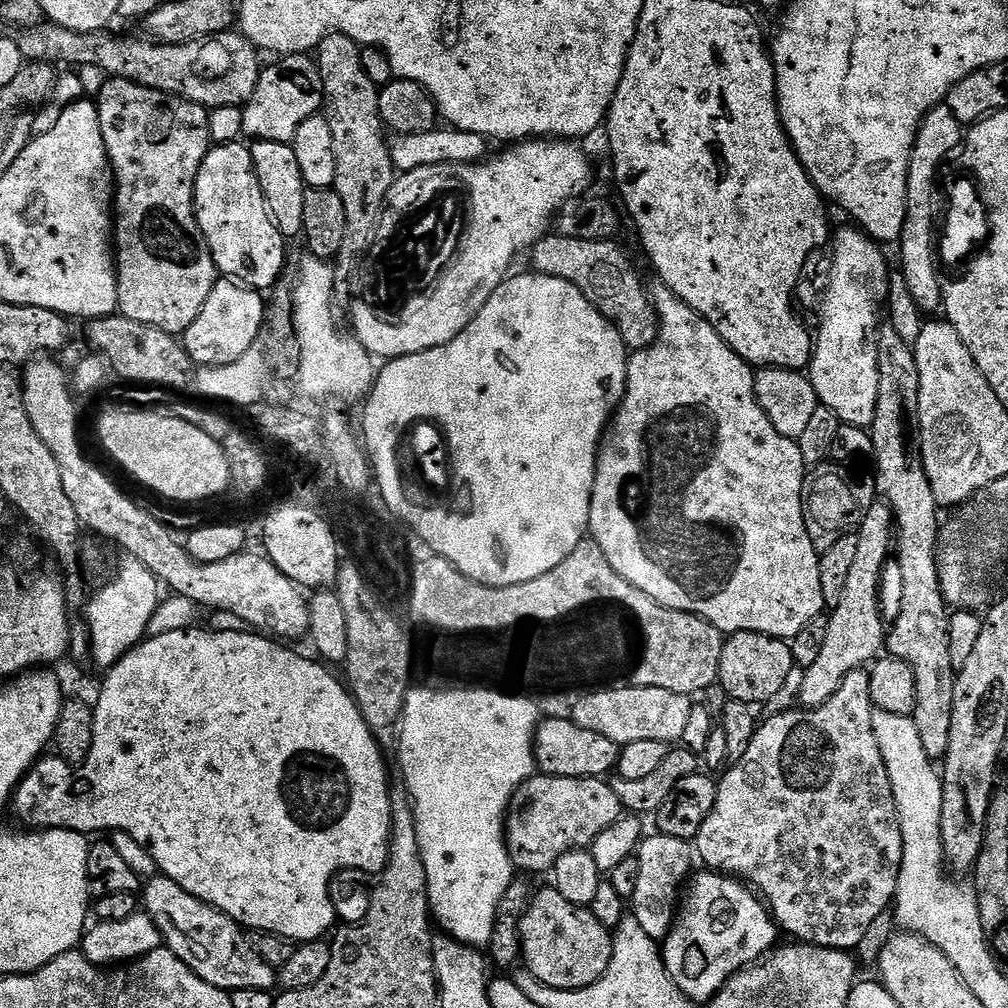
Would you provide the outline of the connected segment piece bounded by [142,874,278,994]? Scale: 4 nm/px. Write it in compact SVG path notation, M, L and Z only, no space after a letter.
M159 874L151 877L142 888L142 908L154 926L158 926L161 941L174 953L202 982L220 988L226 993L238 990L272 990L278 984L278 972L271 968L247 940L245 929L236 924L217 908L186 894L178 882L169 876Z

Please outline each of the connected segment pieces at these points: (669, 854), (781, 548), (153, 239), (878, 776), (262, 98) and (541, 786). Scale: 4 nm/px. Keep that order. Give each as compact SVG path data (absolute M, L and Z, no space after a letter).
M661 834L653 835L640 842L636 856L638 887L630 897L630 912L638 918L638 926L642 926L642 930L646 930L652 940L660 942L667 936L672 928L672 921L676 919L678 905L682 900L682 889L693 871L691 868L694 852L689 841Z
M659 282L653 284L650 299L652 307L656 309L656 317L660 319L660 329L656 341L650 347L629 355L624 397L600 438L588 523L591 539L596 541L613 570L626 578L626 582L630 582L630 586L634 586L641 597L649 596L653 605L668 612L689 612L725 634L753 632L791 642L798 630L802 630L802 626L825 611L820 573L821 553L817 552L814 542L810 542L804 517L802 490L806 465L802 450L797 441L778 434L778 430L774 430L774 422L766 418L766 410L762 410L754 390L756 372L753 365L747 364L723 340L718 330L710 326L710 322L686 306L686 302L676 297L666 285Z
M122 76L109 78L98 95L100 121L102 122L102 138L108 151L108 163L112 165L114 177L114 255L116 257L116 285L118 286L118 312L119 315L133 322L156 327L160 331L174 337L179 337L188 329L190 322L202 314L202 306L206 306L206 298L210 298L210 290L214 290L218 279L216 263L208 249L206 238L196 221L196 179L198 170L206 158L208 149L213 147L208 121L209 109L203 108L180 96L171 96L159 92L156 88L147 88L141 84L127 80Z
M864 668L854 670L850 674L846 674L846 678L842 682L842 686L838 686L838 690L832 697L827 700L822 706L817 708L804 708L799 710L800 712L780 712L777 716L772 716L768 721L761 723L756 729L754 734L754 742L750 742L750 746L746 750L745 756L735 761L723 773L724 777L718 780L717 788L717 800L714 802L714 808L710 811L709 817L706 818L698 830L694 839L694 852L697 857L700 856L705 860L709 869L717 872L723 872L727 875L737 877L744 881L745 884L751 886L762 897L767 909L772 914L773 920L776 921L779 931L781 933L789 932L791 939L796 942L803 942L806 944L817 944L820 948L842 948L845 950L854 950L859 946L859 942L865 937L867 927L870 926L870 922L874 921L874 918L878 917L878 914L882 914L890 908L896 895L896 887L898 886L898 874L900 873L900 867L902 866L902 830L900 829L900 823L898 822L898 814L896 813L896 803L894 802L894 794L892 793L892 787L890 786L890 774L886 774L886 762L882 762L882 750L878 750L878 738L874 738L874 722L872 721L873 706L872 699L870 698L870 678L868 672Z
M293 54L277 61L277 64L269 68L267 65L261 71L254 94L243 105L244 136L252 136L253 141L291 144L294 134L298 134L298 126L323 109L324 87L320 72L316 69L316 61L311 55Z
M537 774L512 796L506 817L506 843L513 869L551 873L562 854L575 848L591 849L602 830L610 830L625 815L618 794L607 779L562 778Z

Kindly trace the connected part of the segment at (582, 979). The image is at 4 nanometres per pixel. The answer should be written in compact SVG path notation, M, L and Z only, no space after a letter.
M547 886L528 901L518 925L520 955L523 967L538 982L554 986L554 990L582 990L598 982L610 966L613 933L598 918L591 907L566 902L554 886Z

